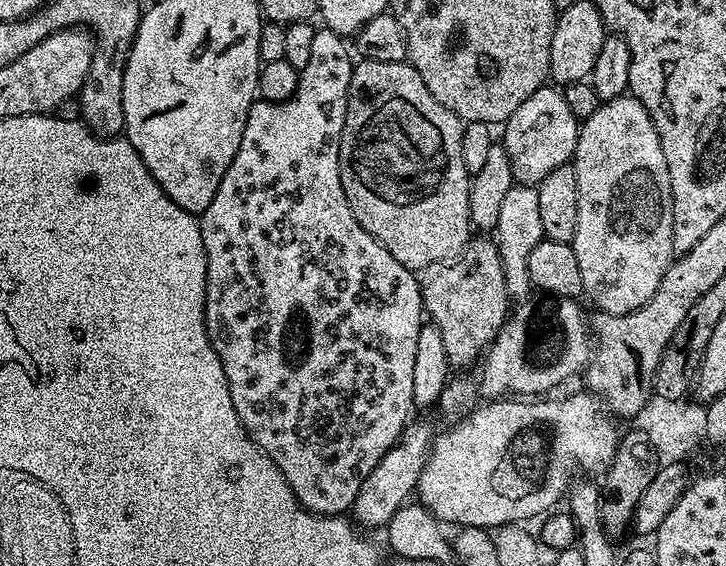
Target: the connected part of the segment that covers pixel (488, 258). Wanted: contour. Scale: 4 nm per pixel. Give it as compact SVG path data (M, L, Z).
M488 238L469 239L464 252L455 260L447 264L431 264L422 269L419 282L420 293L424 299L424 311L427 319L438 330L438 334L442 334L442 346L446 346L449 365L453 369L464 368L471 360L479 361L510 315L510 297L495 243Z

